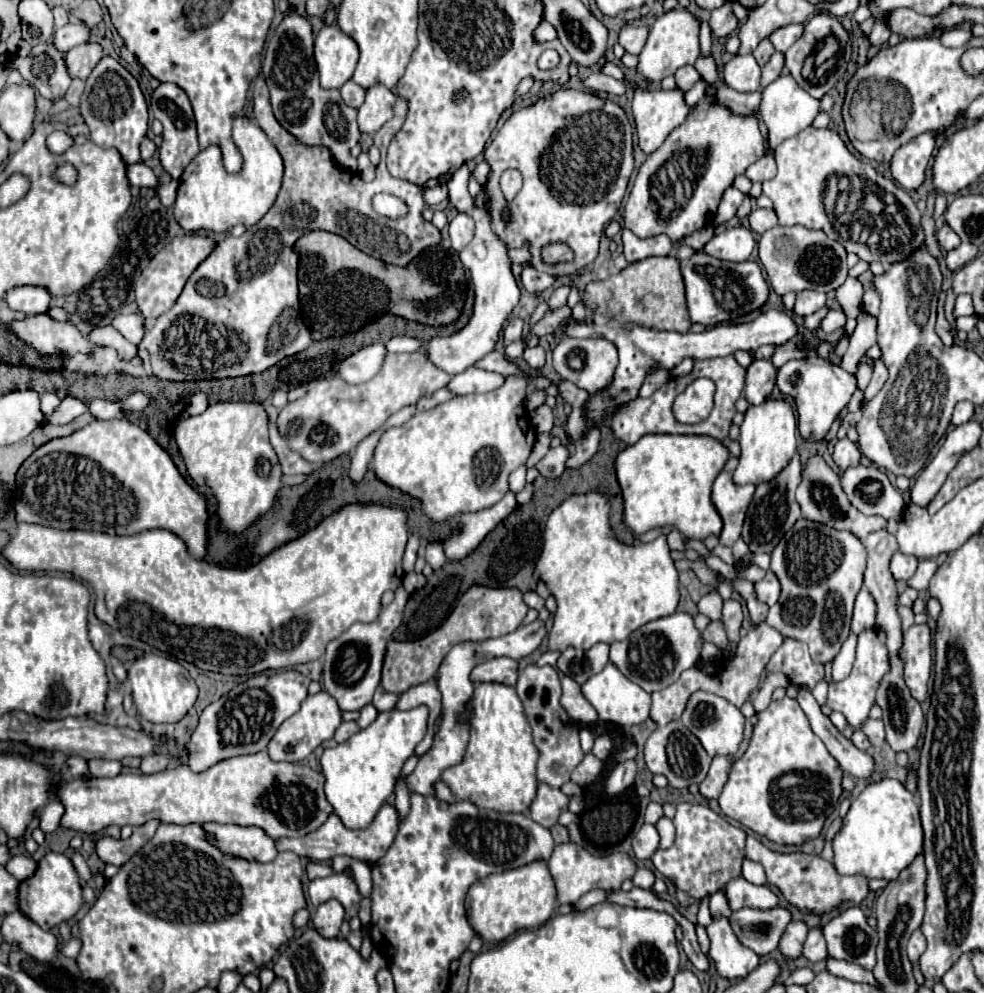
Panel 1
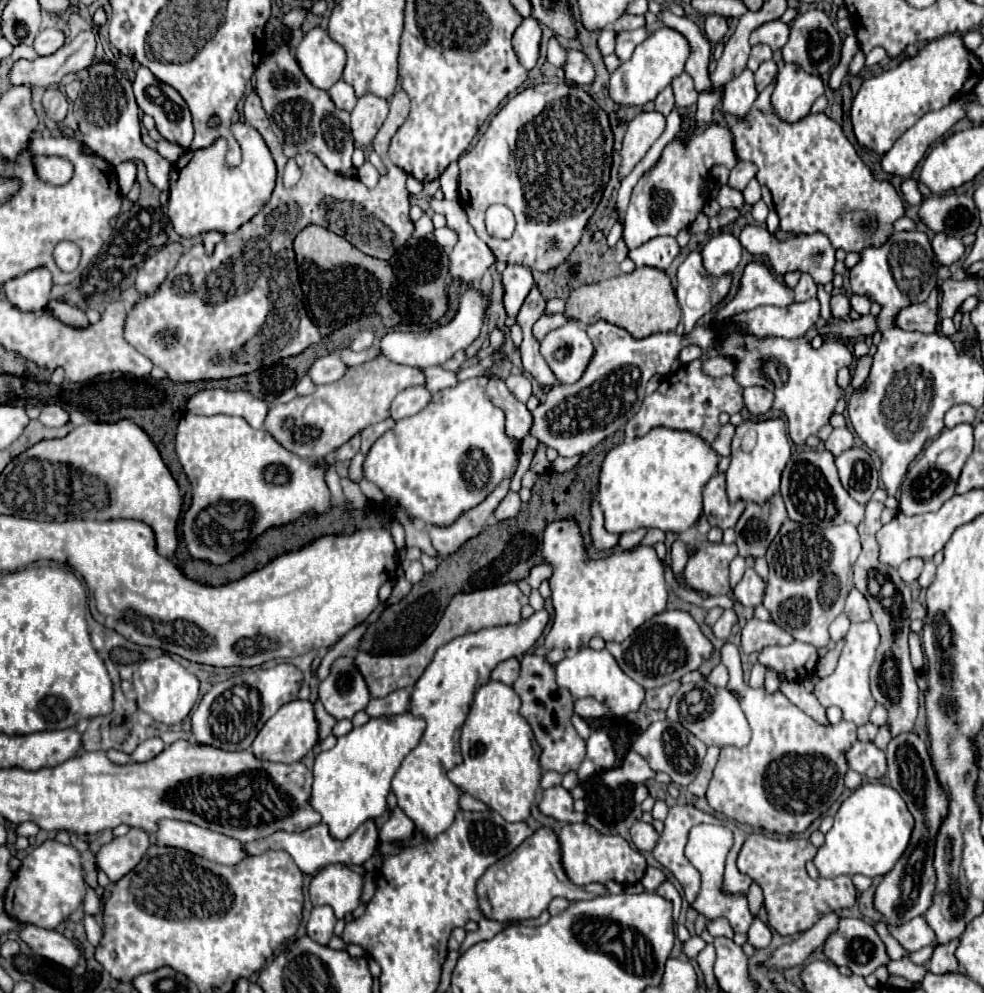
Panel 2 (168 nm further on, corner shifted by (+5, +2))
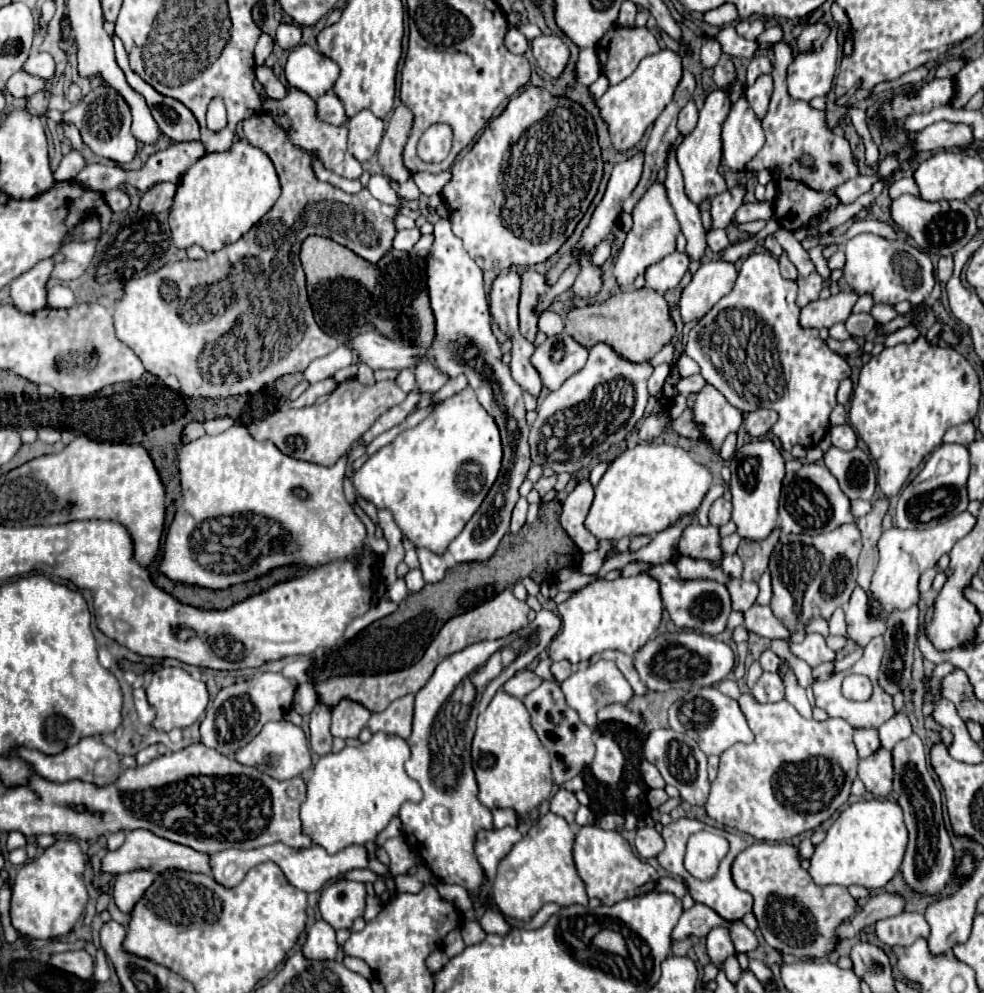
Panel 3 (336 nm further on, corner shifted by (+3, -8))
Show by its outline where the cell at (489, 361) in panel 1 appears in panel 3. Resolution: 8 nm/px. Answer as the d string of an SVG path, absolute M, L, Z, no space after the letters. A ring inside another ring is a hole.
M420 361L420 363L414 365L410 371L414 373L418 391L420 391L422 395L424 395L424 393L434 393L434 391L438 391L438 389L444 385L444 381L448 379L448 377L442 375L432 363L426 363L426 361Z

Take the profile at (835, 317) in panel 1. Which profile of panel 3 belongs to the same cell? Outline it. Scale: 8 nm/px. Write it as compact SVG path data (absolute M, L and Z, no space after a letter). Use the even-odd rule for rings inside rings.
M884 303L876 305L876 307L870 311L870 315L872 315L880 325L884 325L884 323L892 321L894 317L898 317L898 313L896 313L894 305L884 305Z

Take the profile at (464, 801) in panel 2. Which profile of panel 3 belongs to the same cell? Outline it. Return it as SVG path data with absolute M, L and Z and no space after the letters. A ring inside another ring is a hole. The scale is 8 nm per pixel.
M494 809L494 827L502 829L502 827L516 827L518 825L518 813L514 809Z

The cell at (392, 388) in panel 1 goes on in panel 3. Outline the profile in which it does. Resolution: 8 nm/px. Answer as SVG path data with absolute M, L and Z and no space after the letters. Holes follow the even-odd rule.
M358 381L342 383L320 405L302 407L302 409L280 409L280 411L268 415L266 419L256 423L256 427L252 429L252 437L258 441L270 439L284 455L290 455L294 459L302 459L302 461L310 461L310 463L318 463L318 465L334 465L364 435L364 431L368 431L374 425L374 421L382 413L386 413L394 405L400 405L404 399L406 399L406 393L400 391L394 381L376 381L372 387L364 387Z

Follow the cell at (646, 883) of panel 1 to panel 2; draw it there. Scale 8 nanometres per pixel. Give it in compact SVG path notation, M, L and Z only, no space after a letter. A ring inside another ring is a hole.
M648 867L640 883L642 883L648 891L656 891L656 887L658 887L664 879L666 879L666 877L664 877L664 873L662 873L660 869L656 869L656 867Z

